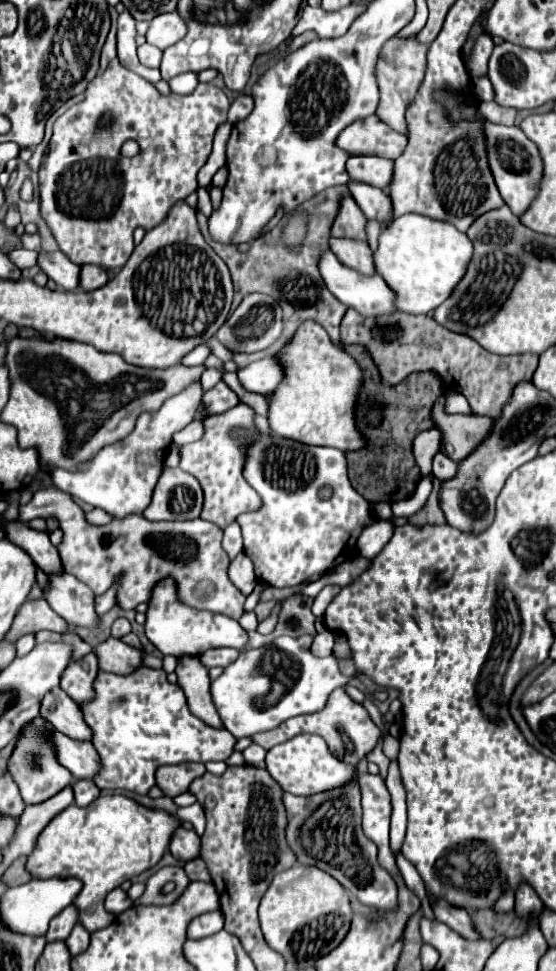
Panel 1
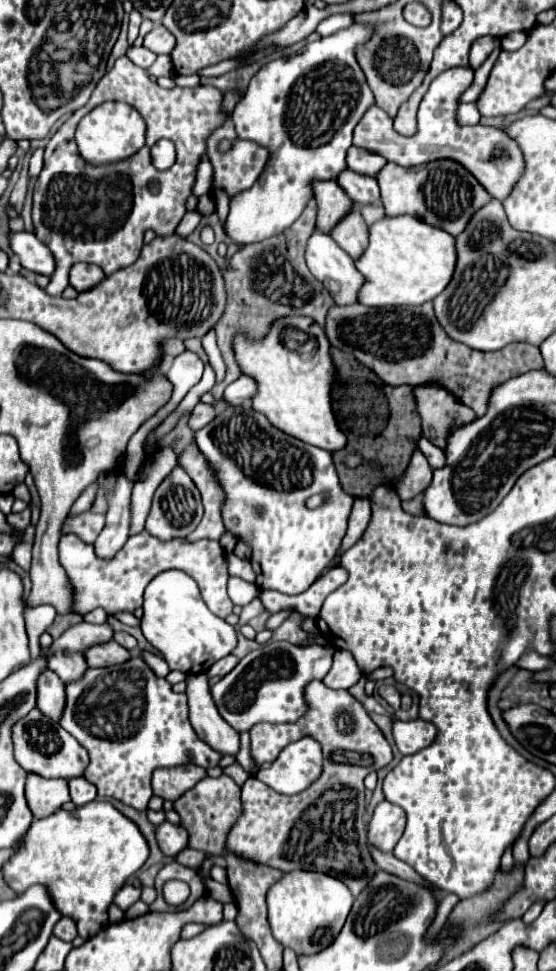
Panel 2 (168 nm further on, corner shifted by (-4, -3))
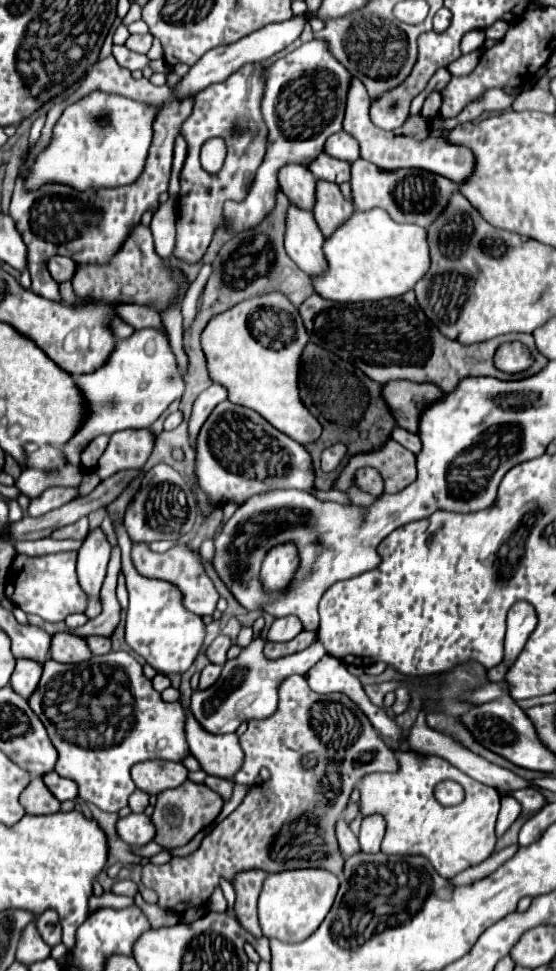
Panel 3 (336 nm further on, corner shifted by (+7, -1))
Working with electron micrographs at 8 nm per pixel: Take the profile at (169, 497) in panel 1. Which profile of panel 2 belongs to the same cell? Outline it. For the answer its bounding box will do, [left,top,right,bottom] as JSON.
[146,466,202,540]

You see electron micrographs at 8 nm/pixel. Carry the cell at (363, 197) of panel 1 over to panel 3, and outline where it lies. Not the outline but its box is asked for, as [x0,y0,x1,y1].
[309,152,351,184]

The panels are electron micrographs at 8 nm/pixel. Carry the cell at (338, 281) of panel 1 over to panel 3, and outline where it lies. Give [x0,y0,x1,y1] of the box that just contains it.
[285,204,327,278]

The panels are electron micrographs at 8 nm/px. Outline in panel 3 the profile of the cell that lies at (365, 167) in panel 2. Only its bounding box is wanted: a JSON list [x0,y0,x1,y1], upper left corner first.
[325,132,359,162]

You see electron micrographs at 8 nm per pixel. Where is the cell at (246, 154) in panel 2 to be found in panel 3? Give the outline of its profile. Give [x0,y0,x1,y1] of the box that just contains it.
[175,64,267,262]

